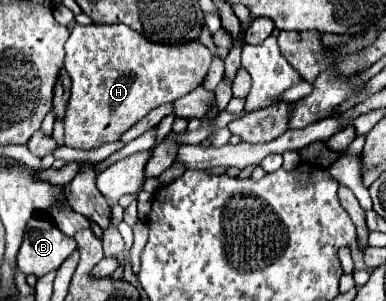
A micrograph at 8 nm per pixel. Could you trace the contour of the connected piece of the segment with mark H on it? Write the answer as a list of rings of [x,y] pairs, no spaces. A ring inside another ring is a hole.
[[[75,24],[69,40],[65,42],[65,70],[71,76],[71,98],[65,112],[65,146],[79,150],[93,150],[105,142],[115,142],[127,132],[133,124],[137,124],[143,116],[147,116],[153,108],[175,102],[177,98],[189,94],[197,86],[203,84],[203,78],[211,64],[211,52],[201,42],[181,44],[181,46],[165,46],[153,44],[143,38],[139,32],[125,24]]]

